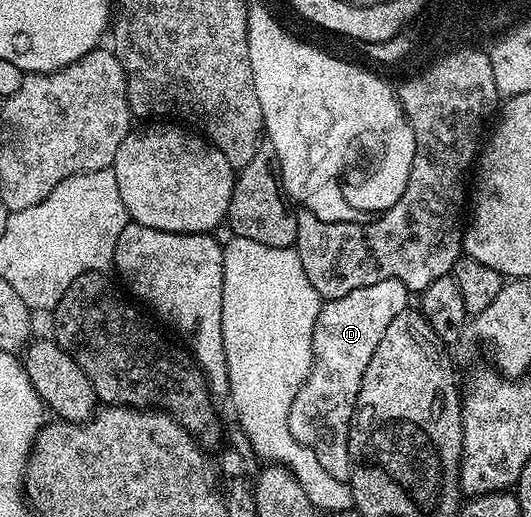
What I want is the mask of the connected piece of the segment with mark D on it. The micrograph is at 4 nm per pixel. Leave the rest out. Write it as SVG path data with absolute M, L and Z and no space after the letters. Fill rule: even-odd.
M387 279L354 289L346 297L329 299L321 306L312 334L312 368L294 397L294 405L290 405L288 424L298 442L306 445L306 449L314 449L314 457L318 457L326 473L347 477L352 471L348 430L358 389L366 365L370 365L370 357L374 357L374 349L378 349L378 341L382 341L390 321L409 310L408 298L408 286L397 279Z

